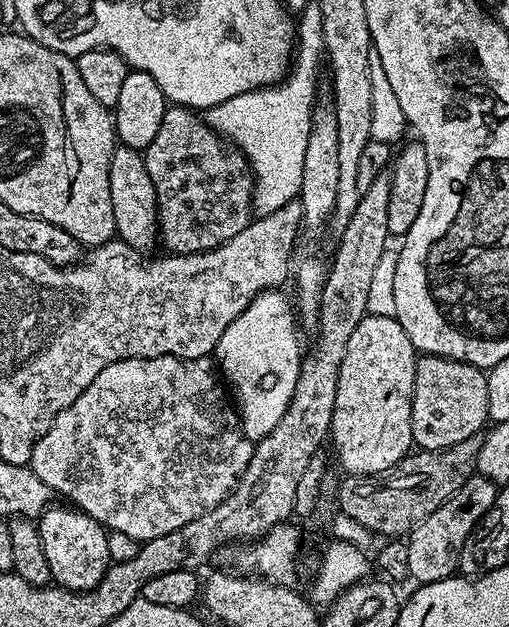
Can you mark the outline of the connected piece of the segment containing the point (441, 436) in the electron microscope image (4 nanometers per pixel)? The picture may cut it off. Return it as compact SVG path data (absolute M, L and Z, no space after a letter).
M433 354L417 357L412 393L413 443L421 450L445 450L480 434L484 422L489 421L487 392L488 375L481 367Z

